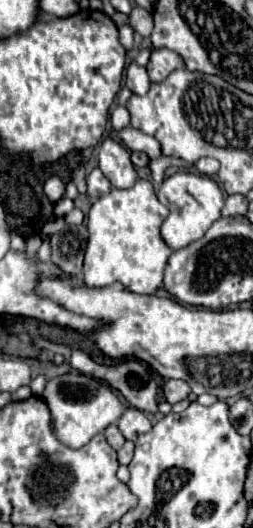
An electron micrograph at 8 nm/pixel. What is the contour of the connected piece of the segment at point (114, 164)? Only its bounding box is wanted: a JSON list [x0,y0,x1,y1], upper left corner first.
[100,138,140,188]

